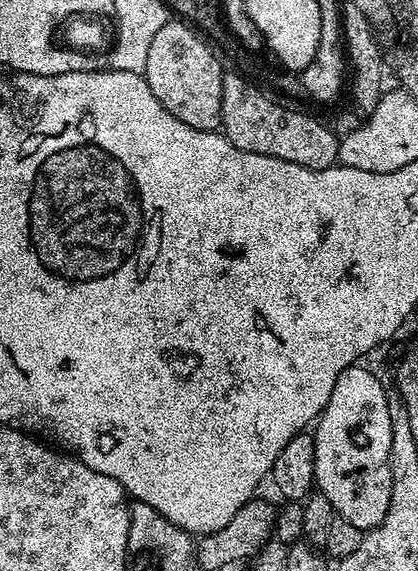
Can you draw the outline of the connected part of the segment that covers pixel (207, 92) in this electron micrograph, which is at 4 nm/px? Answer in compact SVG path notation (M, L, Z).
M170 19L151 41L144 72L148 87L152 87L152 95L156 95L159 103L180 123L188 123L188 127L201 133L215 132L222 124L224 68L213 51L185 20Z

